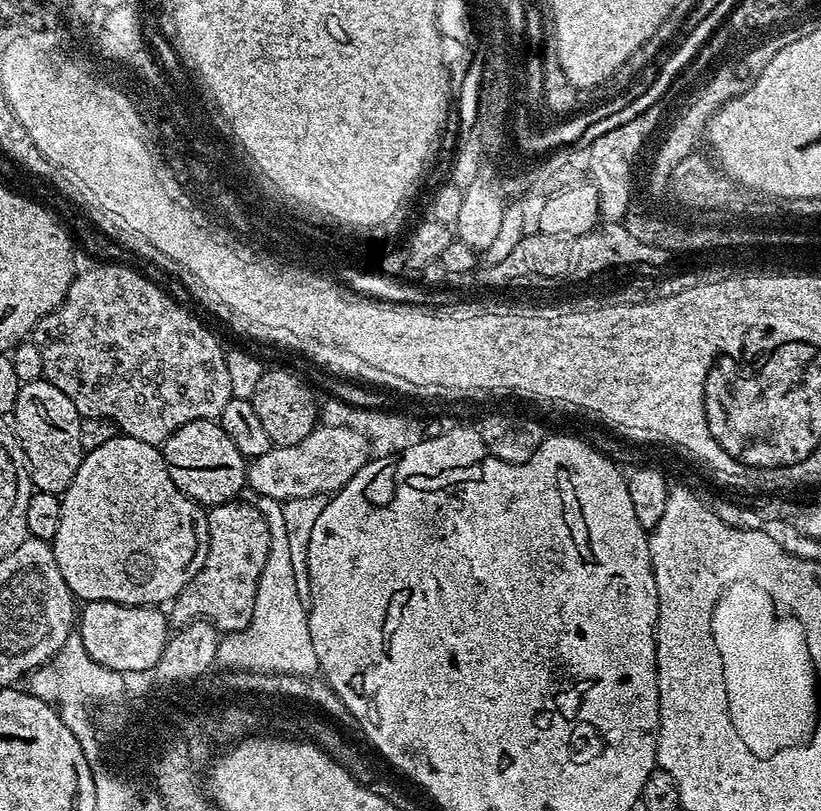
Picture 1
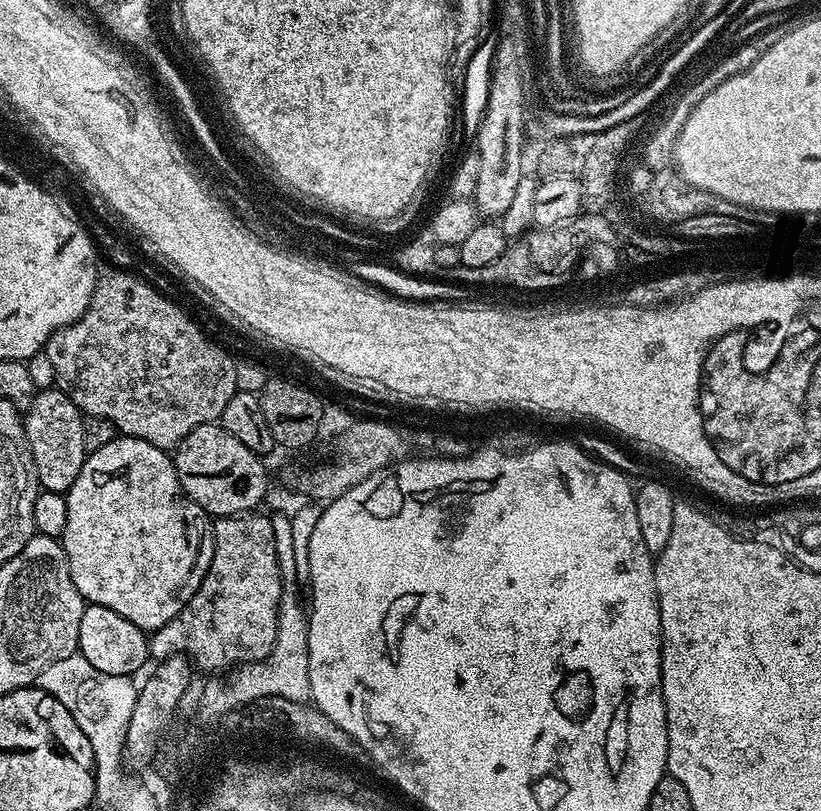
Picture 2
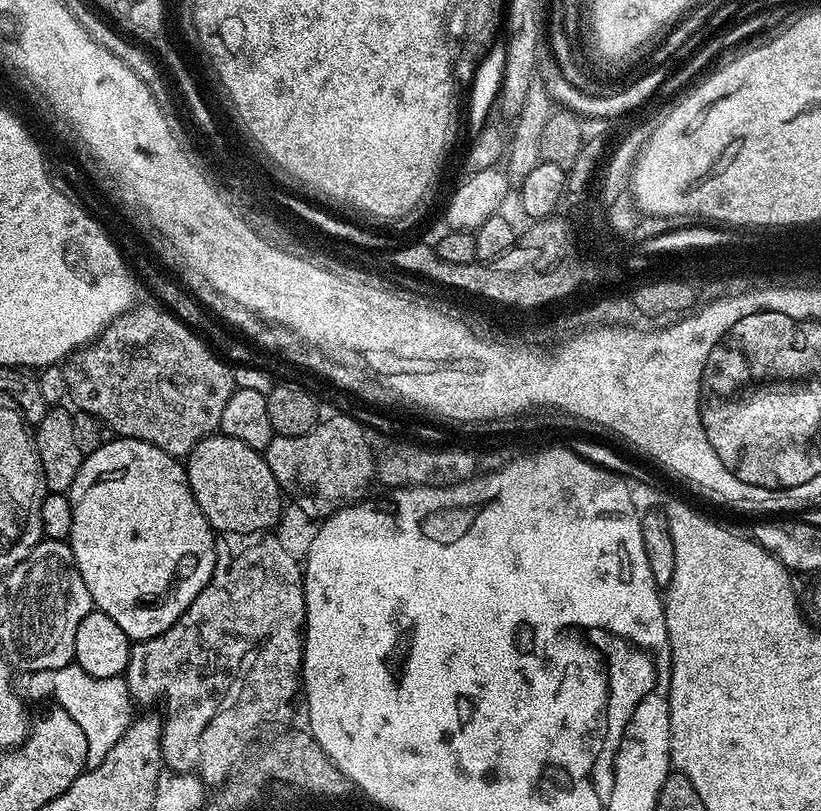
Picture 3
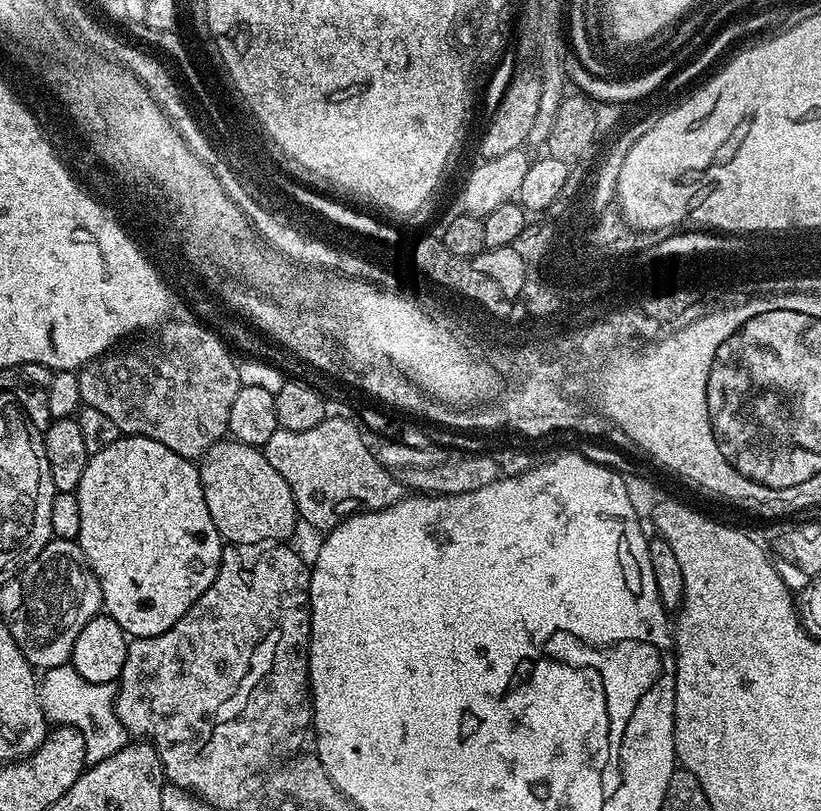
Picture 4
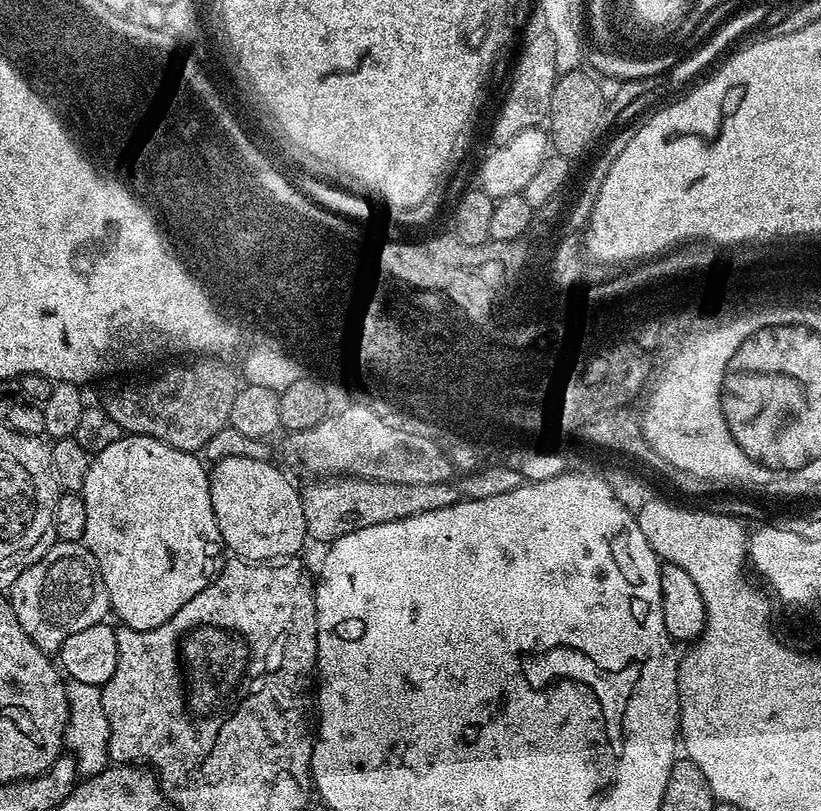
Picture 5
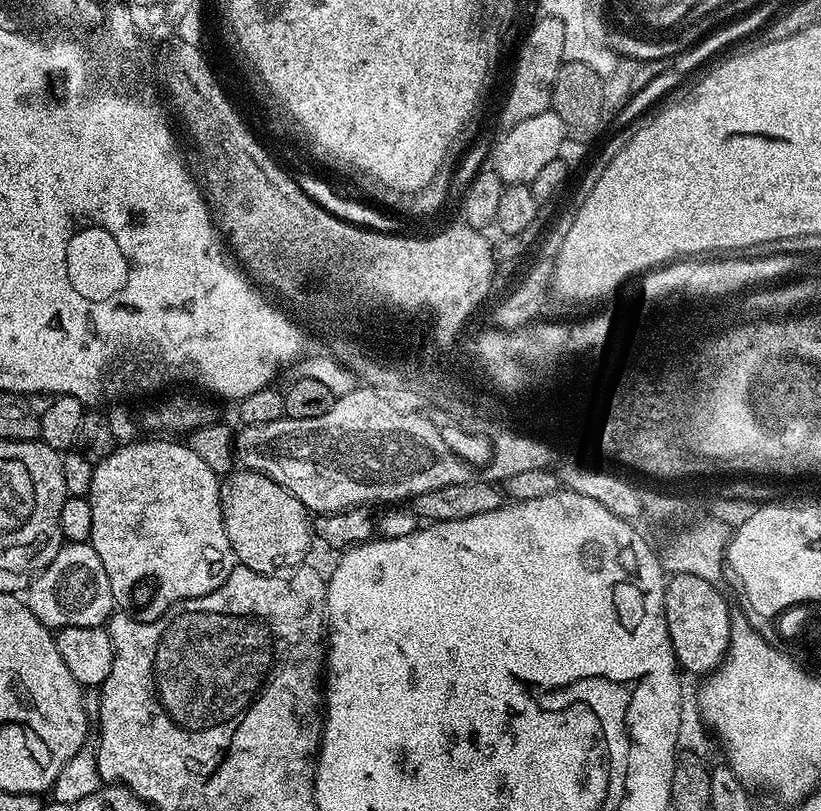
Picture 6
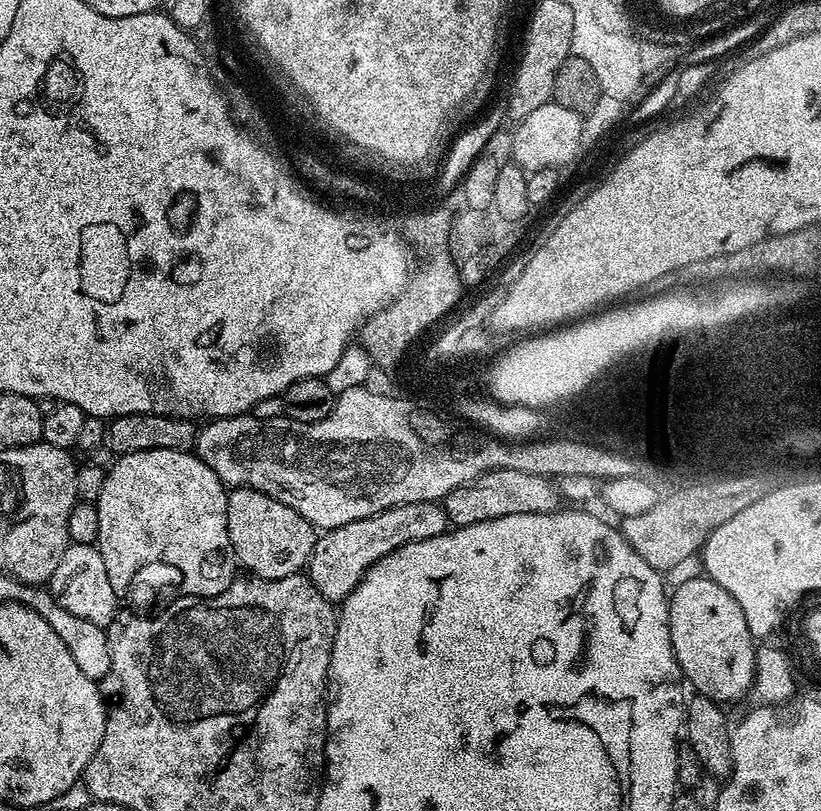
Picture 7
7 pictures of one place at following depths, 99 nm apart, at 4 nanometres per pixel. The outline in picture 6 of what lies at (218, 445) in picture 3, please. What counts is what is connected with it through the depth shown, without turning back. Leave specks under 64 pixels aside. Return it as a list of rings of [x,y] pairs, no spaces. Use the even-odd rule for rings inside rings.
[[[247,470],[229,472],[220,481],[220,509],[226,538],[230,538],[230,546],[243,567],[255,572],[278,572],[282,568],[292,568],[309,559],[309,548],[314,544],[314,524],[308,509],[302,506],[302,502],[298,502],[298,498],[294,498],[294,494],[278,486],[278,482],[266,478],[266,474]]]

